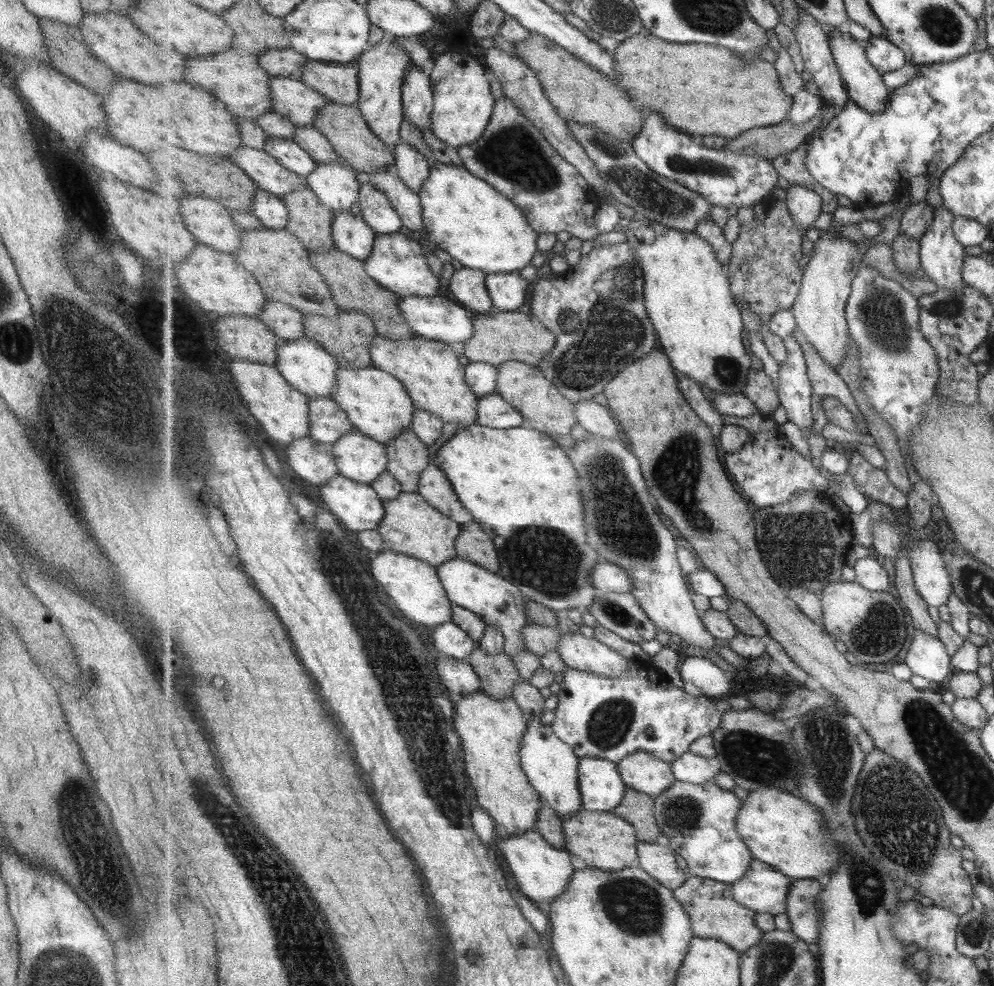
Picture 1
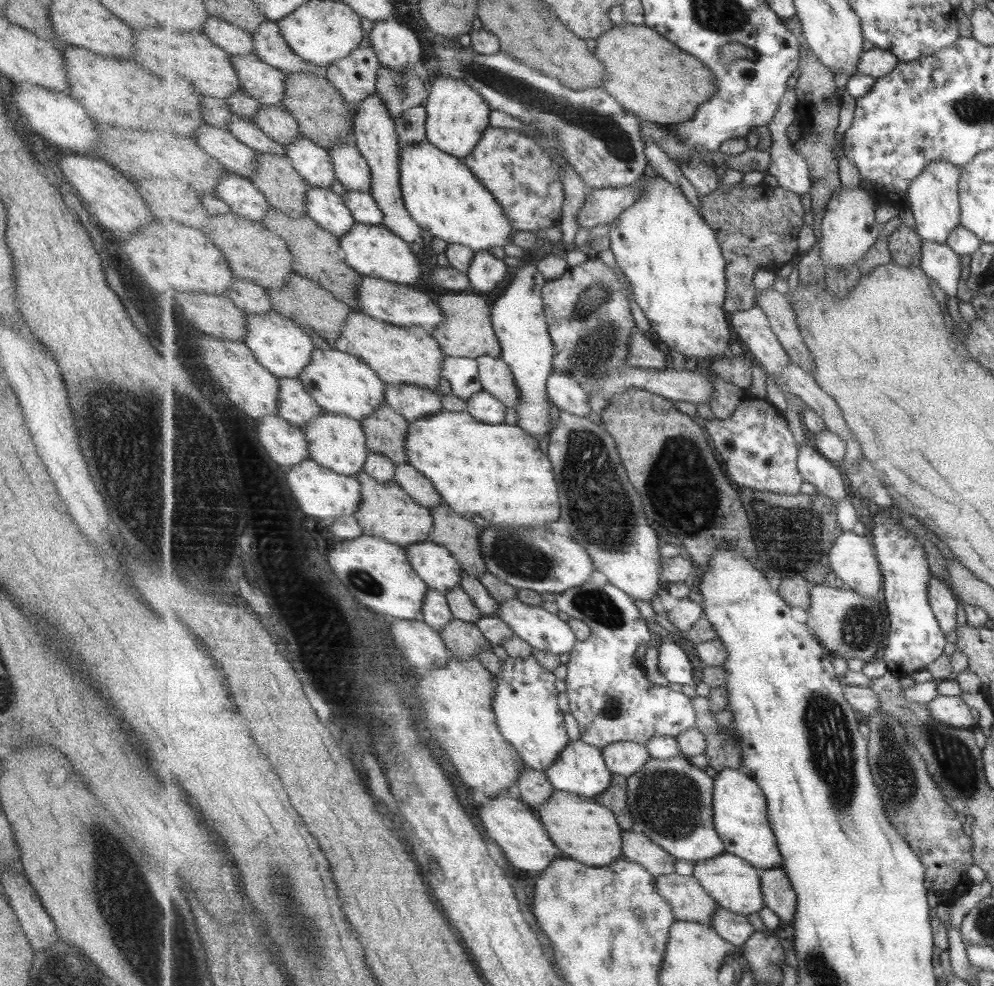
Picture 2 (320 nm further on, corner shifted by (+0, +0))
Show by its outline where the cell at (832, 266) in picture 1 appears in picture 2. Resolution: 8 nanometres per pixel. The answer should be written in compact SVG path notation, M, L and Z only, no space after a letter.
M843 187L843 190L835 192L833 200L828 204L827 214L821 227L823 239L819 240L827 266L846 269L849 265L858 264L874 243L882 237L883 226L877 224L875 220L876 207L877 204L869 196L869 192L863 188L849 190Z

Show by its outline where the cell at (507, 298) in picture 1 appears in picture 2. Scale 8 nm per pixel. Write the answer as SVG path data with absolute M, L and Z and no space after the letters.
M489 251L475 253L473 262L466 272L474 289L487 294L499 284L500 280L507 274L507 263L503 259L496 258Z

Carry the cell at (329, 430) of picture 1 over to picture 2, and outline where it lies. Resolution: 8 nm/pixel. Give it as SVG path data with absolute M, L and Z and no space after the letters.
M295 377L279 378L278 415L302 429L325 410L307 392L302 380Z

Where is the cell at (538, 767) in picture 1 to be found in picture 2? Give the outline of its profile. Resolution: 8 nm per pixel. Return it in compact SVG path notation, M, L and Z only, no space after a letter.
M537 655L529 658L509 656L505 667L496 674L497 692L494 711L502 735L519 751L527 765L546 773L571 742L567 736L565 713L558 704L557 678L552 669L539 664Z

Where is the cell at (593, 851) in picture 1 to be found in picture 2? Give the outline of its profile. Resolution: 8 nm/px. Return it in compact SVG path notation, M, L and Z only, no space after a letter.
M555 789L550 799L546 803L539 805L536 811L544 827L547 829L551 840L562 852L561 856L596 867L604 867L617 859L623 858L622 834L624 831L621 826L619 826L618 817L615 816L615 813L610 808L589 798L586 799L584 796L578 795L577 793Z

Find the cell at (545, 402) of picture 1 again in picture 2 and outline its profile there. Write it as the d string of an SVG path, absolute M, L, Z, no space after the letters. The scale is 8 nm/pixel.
M485 355L476 359L484 390L498 398L507 408L516 410L520 392L511 367L502 357Z

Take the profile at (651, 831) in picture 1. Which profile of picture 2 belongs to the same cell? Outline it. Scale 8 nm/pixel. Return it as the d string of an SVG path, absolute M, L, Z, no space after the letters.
M614 774L610 787L599 793L593 800L607 808L610 808L618 817L619 826L623 831L635 829L633 817L631 816L630 804L628 801L628 778Z

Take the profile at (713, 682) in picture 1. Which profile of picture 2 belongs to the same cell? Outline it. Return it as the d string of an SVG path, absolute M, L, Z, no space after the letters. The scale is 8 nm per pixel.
M663 642L658 649L658 669L671 684L693 686L695 668L685 650L675 642Z

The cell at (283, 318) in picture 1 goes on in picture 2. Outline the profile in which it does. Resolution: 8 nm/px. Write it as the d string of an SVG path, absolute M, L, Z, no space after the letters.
M247 279L234 280L227 297L247 314L268 313L273 311L269 297L270 290Z

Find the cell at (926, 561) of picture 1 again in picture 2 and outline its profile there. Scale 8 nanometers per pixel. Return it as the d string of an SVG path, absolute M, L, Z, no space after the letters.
M932 575L930 603L934 608L935 616L938 617L940 627L947 635L956 632L960 626L959 622L957 622L958 599L954 591L945 582Z

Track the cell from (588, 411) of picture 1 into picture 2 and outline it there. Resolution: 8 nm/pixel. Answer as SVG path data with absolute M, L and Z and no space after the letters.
M554 368L548 380L550 399L561 411L587 417L591 412L589 392L570 374Z

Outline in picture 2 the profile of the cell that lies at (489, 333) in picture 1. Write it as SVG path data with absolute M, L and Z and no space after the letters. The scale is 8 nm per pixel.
M447 293L436 300L439 308L442 308L446 323L431 327L430 331L438 340L442 351L446 356L458 356L467 358L479 358L479 356L502 356L502 344L494 331L492 321L492 306L487 304L481 296L475 294L451 294Z

